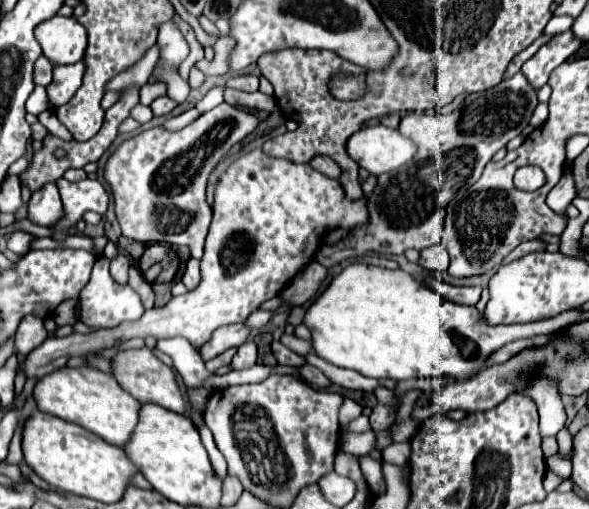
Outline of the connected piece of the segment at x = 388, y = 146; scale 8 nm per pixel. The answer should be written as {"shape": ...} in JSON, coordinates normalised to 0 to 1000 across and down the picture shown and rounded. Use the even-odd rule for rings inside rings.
{"shape":[[[650,244],[620,248],[593,267],[589,303],[626,342],[650,342],[694,318],[705,303],[698,275],[677,267],[674,255]]]}

